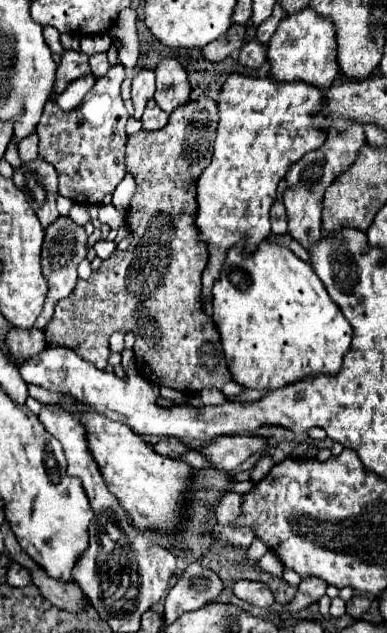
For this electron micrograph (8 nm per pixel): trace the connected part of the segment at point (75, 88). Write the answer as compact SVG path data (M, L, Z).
M85 75L85 79L75 79L57 99L55 103L63 109L63 111L73 111L83 103L83 97L93 89L95 85L95 77L93 75Z

